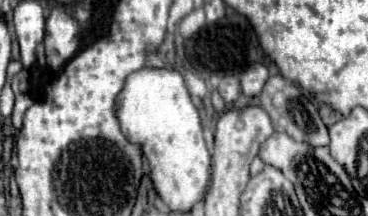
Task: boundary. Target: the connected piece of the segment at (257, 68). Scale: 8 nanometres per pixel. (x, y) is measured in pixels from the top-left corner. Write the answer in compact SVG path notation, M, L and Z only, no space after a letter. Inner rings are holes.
M255 63L251 67L247 67L241 75L241 89L243 89L243 95L247 97L257 97L267 81L269 73L267 73L267 67Z

